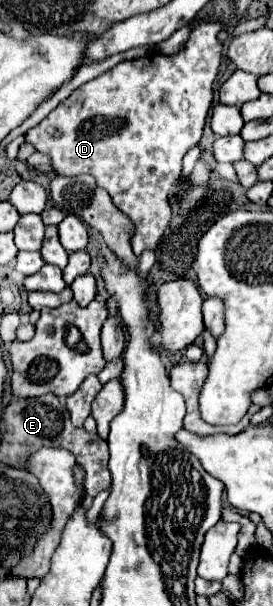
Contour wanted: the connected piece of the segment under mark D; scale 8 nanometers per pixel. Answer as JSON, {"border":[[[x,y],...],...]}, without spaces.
{"border":[[[200,23],[192,29],[186,47],[176,55],[148,53],[140,59],[122,61],[100,77],[84,83],[72,95],[62,101],[46,119],[26,131],[26,141],[36,147],[38,153],[50,157],[50,165],[58,175],[94,175],[96,183],[106,189],[114,205],[126,213],[136,231],[132,237],[132,249],[142,255],[146,249],[156,249],[162,233],[170,221],[168,193],[182,171],[182,157],[198,145],[206,123],[208,109],[214,97],[214,79],[222,59],[222,43],[216,35],[224,23]]]}

